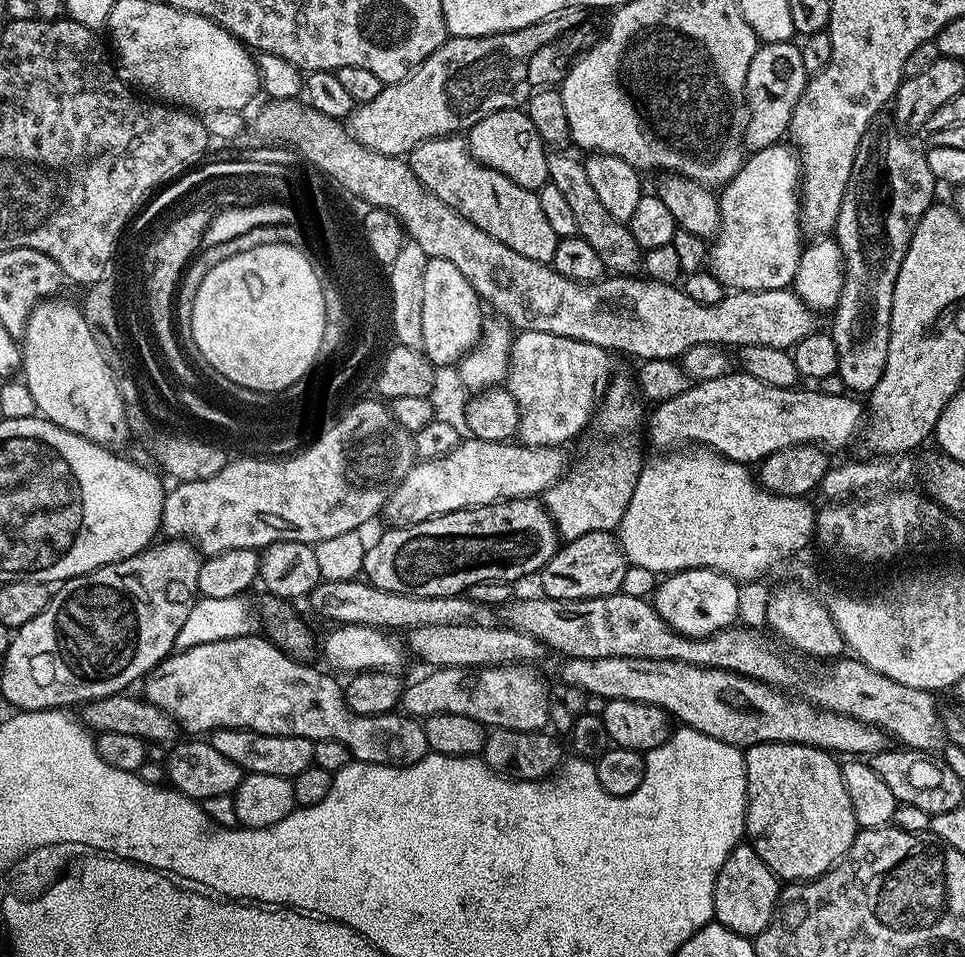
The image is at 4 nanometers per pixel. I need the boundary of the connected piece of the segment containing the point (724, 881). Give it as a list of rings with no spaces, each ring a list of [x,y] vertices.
[[[741,842],[728,855],[726,862],[722,862],[716,875],[712,895],[715,921],[740,936],[754,938],[768,928],[769,922],[775,917],[781,891],[782,884],[776,873],[766,866],[766,862],[762,862],[762,858],[758,858],[751,844]]]

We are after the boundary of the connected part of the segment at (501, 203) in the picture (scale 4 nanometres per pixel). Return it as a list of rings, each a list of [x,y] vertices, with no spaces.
[[[459,135],[437,136],[434,140],[423,140],[413,152],[408,153],[406,159],[414,174],[428,187],[429,192],[446,202],[446,206],[450,206],[462,218],[474,222],[478,230],[486,230],[490,238],[502,242],[510,250],[518,250],[518,254],[526,258],[537,260],[539,264],[551,265],[558,237],[550,228],[546,215],[542,214],[537,193],[518,186],[500,172],[477,163],[468,155],[468,147]]]

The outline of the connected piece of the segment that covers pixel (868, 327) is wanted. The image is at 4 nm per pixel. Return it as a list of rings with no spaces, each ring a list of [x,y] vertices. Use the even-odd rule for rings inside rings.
[[[877,118],[868,125],[866,134],[862,134],[860,144],[856,148],[854,154],[854,166],[852,167],[852,173],[850,174],[850,182],[846,186],[846,194],[842,198],[842,206],[840,207],[840,213],[836,219],[836,227],[834,229],[834,239],[837,247],[840,248],[840,258],[843,261],[843,278],[844,284],[841,286],[840,297],[836,302],[834,309],[834,315],[836,317],[832,320],[830,325],[830,331],[834,338],[834,346],[838,346],[838,373],[842,378],[842,382],[845,383],[847,391],[852,394],[860,394],[856,392],[863,392],[868,394],[872,391],[872,388],[878,384],[880,376],[882,376],[883,367],[886,366],[887,346],[890,343],[890,318],[891,318],[891,304],[894,302],[894,282],[898,278],[898,270],[902,266],[902,258],[906,258],[906,250],[908,249],[908,243],[912,240],[912,229],[916,227],[916,223],[924,216],[924,211],[932,207],[934,203],[934,197],[932,197],[932,191],[938,187],[938,181],[935,176],[932,175],[930,166],[926,162],[923,151],[918,147],[915,148],[902,133],[896,129],[896,124],[892,120],[884,120],[885,118]]]

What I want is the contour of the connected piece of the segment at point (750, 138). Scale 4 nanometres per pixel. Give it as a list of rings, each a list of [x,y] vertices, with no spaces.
[[[785,42],[782,44],[761,43],[756,49],[754,58],[746,70],[744,82],[743,103],[748,103],[748,125],[744,128],[744,144],[749,153],[761,152],[763,148],[770,148],[777,143],[788,130],[788,123],[792,117],[794,106],[800,95],[804,93],[804,85],[808,83],[810,74],[802,66],[802,54],[795,43]]]

